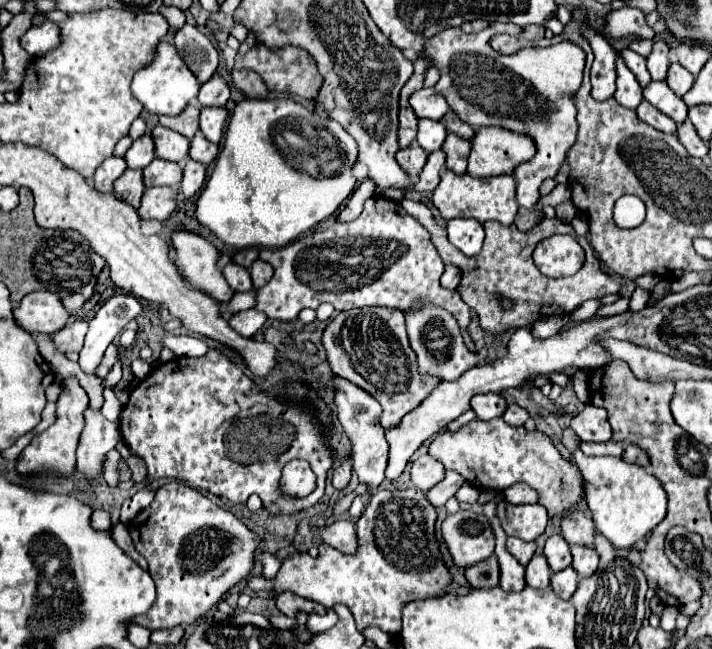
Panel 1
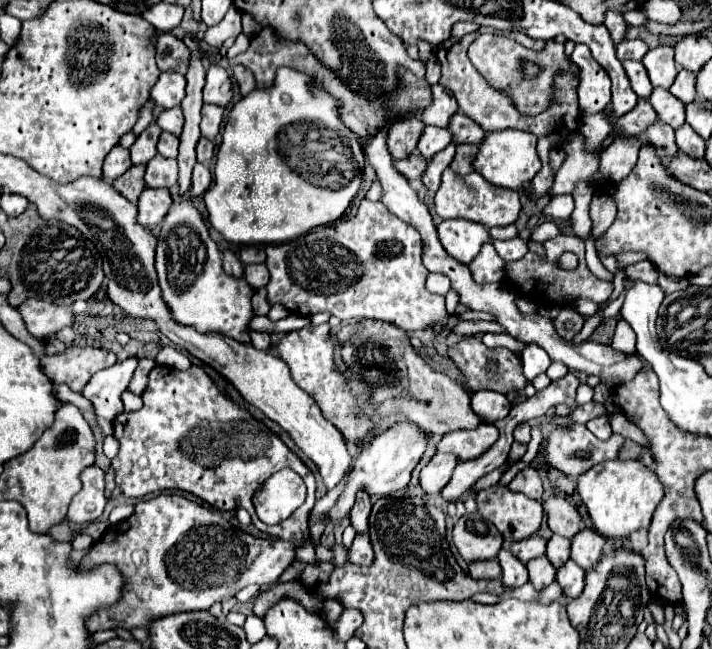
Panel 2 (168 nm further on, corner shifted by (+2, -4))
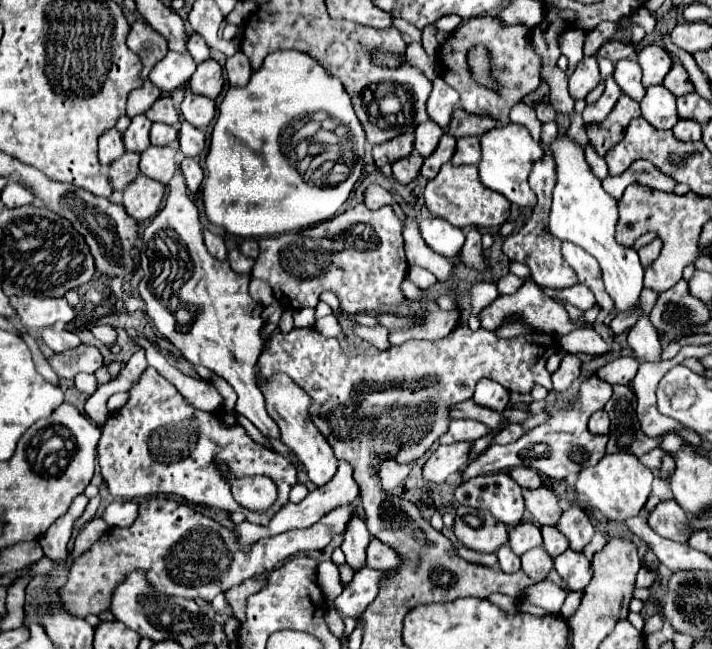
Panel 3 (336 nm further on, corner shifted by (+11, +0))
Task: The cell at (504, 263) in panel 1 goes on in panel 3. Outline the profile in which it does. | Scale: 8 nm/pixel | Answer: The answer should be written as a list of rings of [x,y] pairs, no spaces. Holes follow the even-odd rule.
[[[563,243],[563,257],[567,259],[569,265],[573,265],[573,269],[579,277],[579,283],[587,285],[595,293],[597,303],[601,305],[601,309],[611,311],[613,309],[613,299],[607,295],[607,291],[603,287],[601,269],[599,269],[597,259],[593,259],[585,249],[581,249],[573,243]]]

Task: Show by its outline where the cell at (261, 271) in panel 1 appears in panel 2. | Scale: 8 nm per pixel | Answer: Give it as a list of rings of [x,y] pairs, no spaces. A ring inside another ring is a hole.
[[[246,265],[244,279],[248,281],[248,285],[252,289],[260,289],[260,287],[266,287],[266,283],[270,281],[270,273],[268,273],[266,265]]]

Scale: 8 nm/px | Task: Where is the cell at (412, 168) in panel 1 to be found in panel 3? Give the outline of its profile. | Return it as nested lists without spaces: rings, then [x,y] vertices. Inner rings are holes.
[[[413,151],[413,155],[405,159],[399,159],[397,163],[393,163],[393,179],[401,185],[409,185],[419,175],[423,161],[425,159],[417,151]]]

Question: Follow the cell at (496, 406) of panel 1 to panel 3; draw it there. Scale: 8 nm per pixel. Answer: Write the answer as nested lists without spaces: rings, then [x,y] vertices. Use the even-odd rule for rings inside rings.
[[[481,379],[477,383],[473,401],[477,405],[483,405],[483,407],[489,407],[489,409],[495,409],[495,411],[503,411],[509,403],[509,391],[505,387],[501,387],[499,383],[495,383],[495,381]]]

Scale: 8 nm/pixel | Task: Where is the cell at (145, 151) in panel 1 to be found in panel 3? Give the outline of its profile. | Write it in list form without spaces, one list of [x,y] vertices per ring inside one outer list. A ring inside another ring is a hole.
[[[137,115],[131,119],[131,125],[127,127],[127,131],[123,133],[123,141],[125,141],[125,149],[127,151],[145,151],[151,143],[149,143],[149,129],[151,129],[151,121],[145,115]]]

